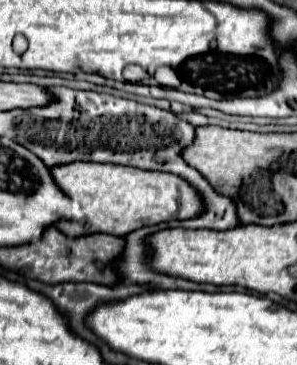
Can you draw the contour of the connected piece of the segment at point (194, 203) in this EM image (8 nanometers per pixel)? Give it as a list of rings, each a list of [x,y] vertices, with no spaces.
[[[69,162],[51,166],[51,176],[63,194],[81,204],[83,218],[77,222],[55,224],[67,236],[105,232],[113,236],[125,236],[143,226],[153,226],[167,220],[193,218],[203,210],[197,192],[183,182],[183,178],[165,172],[149,172],[119,164],[97,164],[97,162]]]

